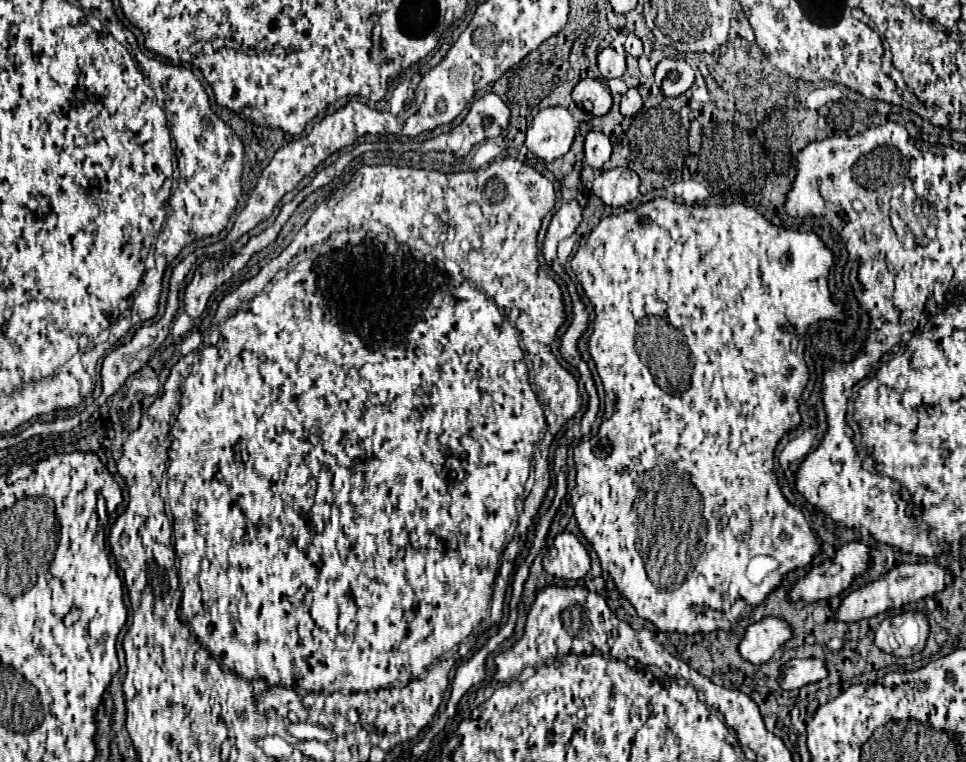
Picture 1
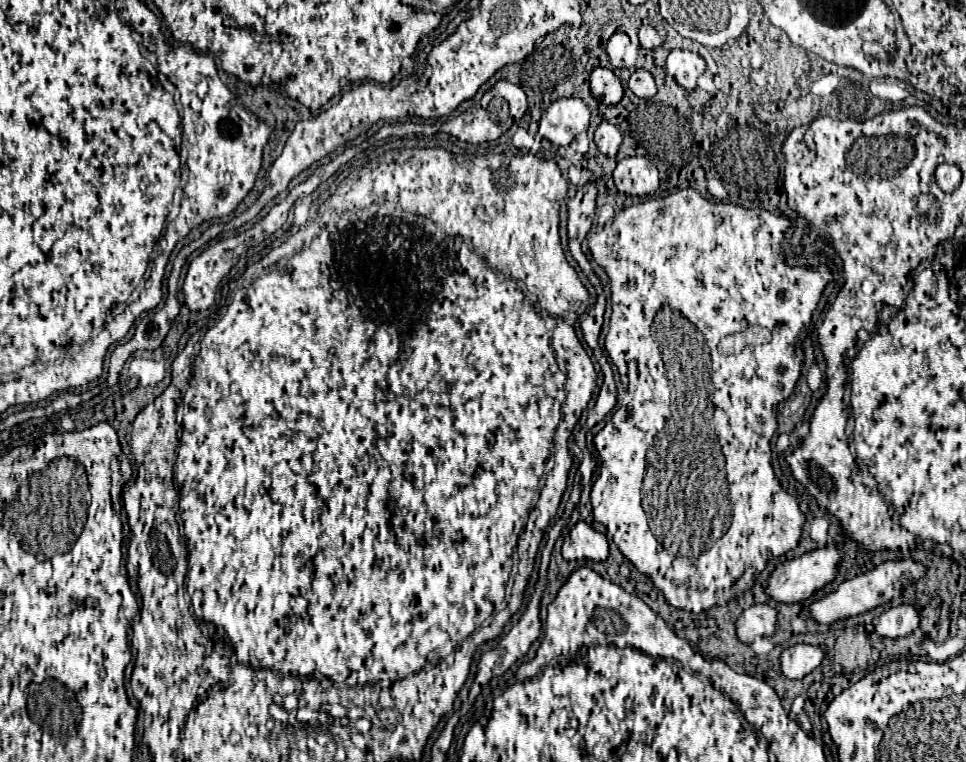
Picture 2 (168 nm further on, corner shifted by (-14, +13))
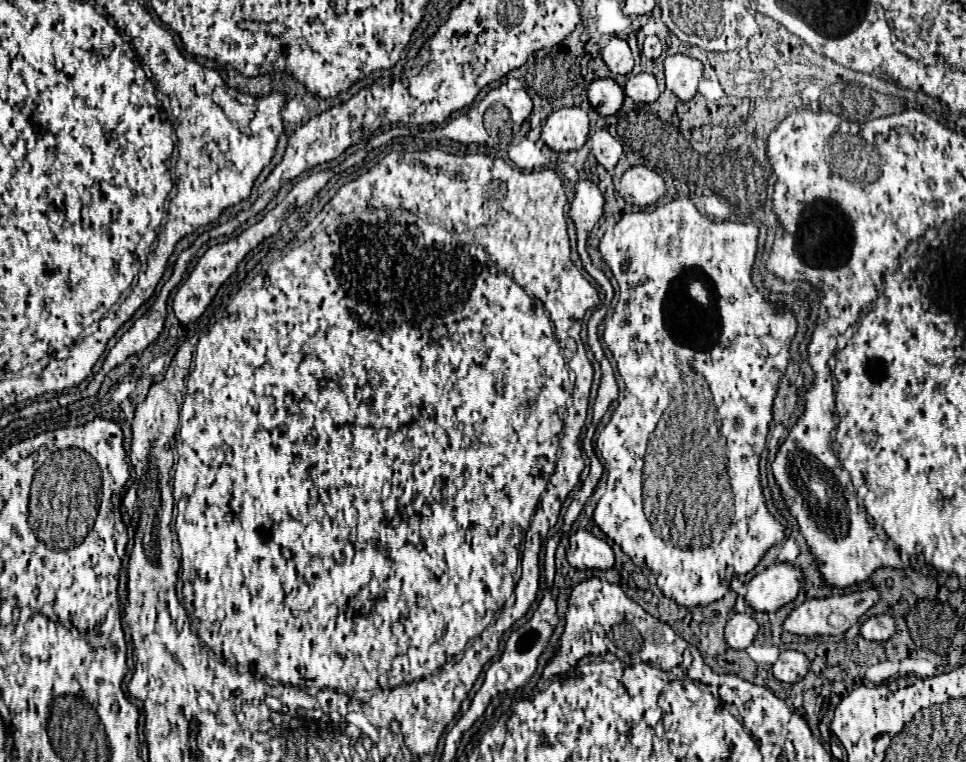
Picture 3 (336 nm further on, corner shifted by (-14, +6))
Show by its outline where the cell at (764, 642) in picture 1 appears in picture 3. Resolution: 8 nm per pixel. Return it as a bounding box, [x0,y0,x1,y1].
[724,614,758,650]

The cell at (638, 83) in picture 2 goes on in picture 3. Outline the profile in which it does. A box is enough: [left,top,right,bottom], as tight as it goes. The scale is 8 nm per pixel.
[624,74,658,102]

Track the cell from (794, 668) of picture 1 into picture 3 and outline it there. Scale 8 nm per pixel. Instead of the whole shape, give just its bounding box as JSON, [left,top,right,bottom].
[772,650,808,682]

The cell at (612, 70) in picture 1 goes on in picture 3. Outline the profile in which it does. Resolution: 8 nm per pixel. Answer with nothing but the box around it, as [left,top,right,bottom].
[602,38,634,76]

